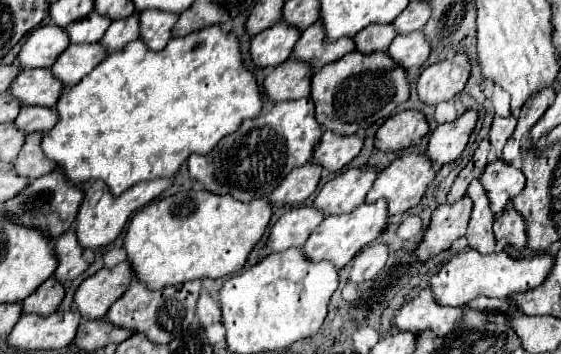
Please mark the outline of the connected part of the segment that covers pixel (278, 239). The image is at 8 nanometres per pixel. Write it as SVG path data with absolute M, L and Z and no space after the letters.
M295 206L287 210L275 224L267 238L269 254L283 252L289 248L301 248L307 236L319 226L325 216L311 206Z

